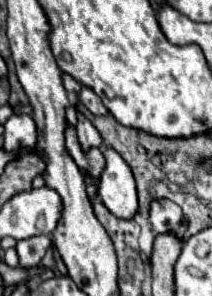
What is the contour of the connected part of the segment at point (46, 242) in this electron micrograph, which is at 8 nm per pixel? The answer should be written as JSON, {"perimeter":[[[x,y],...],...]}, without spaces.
{"perimeter":[[[45,235],[29,238],[28,242],[17,242],[16,251],[19,257],[19,267],[38,266],[51,246],[51,237]]]}

